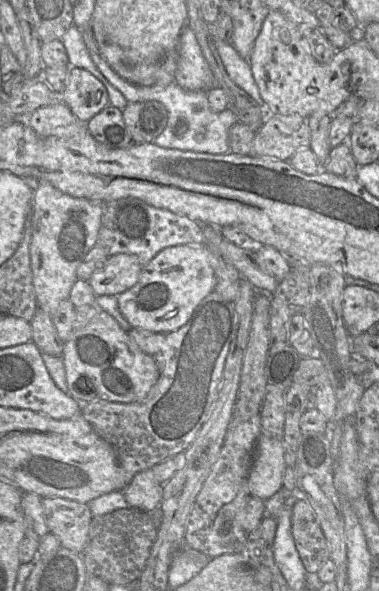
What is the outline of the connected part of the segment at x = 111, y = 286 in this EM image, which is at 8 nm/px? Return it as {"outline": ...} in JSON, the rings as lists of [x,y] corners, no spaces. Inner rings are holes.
{"outline":[[[116,254],[88,282],[95,296],[118,296],[137,283],[142,267],[136,256]]]}

